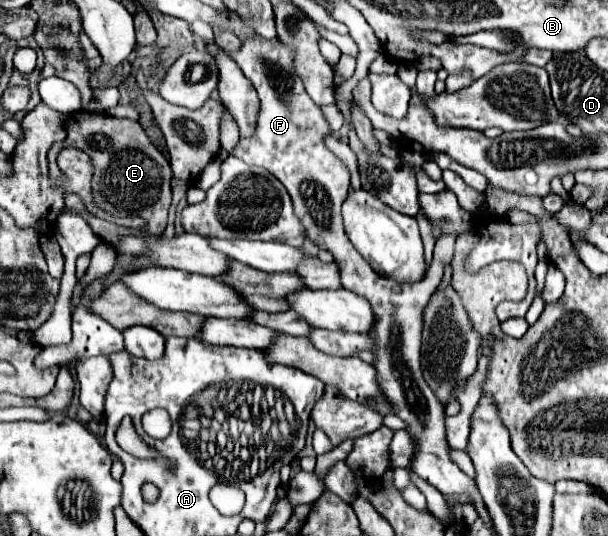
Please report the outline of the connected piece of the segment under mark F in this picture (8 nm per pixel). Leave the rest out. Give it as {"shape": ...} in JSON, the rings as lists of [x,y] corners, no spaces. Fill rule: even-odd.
{"shape":[[[260,35],[244,39],[238,53],[238,67],[252,81],[260,97],[260,115],[256,135],[252,139],[240,139],[234,155],[246,161],[248,165],[262,165],[276,179],[282,181],[294,203],[294,215],[300,219],[304,233],[320,249],[326,249],[334,255],[334,261],[340,269],[340,283],[344,289],[368,299],[374,325],[370,337],[374,341],[374,369],[376,381],[380,385],[386,401],[392,401],[394,413],[406,423],[406,431],[414,441],[412,471],[434,485],[442,495],[464,493],[476,495],[476,511],[482,519],[488,519],[484,503],[480,503],[480,493],[472,481],[460,471],[460,467],[450,459],[450,447],[446,441],[444,427],[444,405],[428,387],[420,369],[420,343],[422,343],[422,325],[424,325],[424,307],[428,305],[432,293],[436,291],[442,279],[444,263],[450,263],[456,235],[440,235],[436,245],[438,253],[430,265],[428,277],[416,283],[398,283],[390,277],[378,275],[370,263],[358,255],[356,247],[344,233],[340,207],[350,189],[350,171],[348,167],[326,147],[326,137],[332,133],[322,109],[312,103],[304,91],[302,79],[294,69],[294,51],[290,45],[282,43],[278,37],[264,39]]]}

